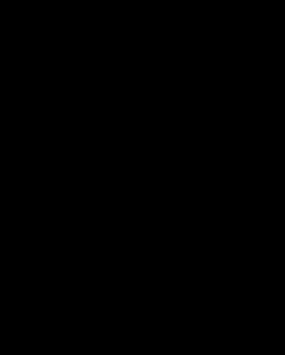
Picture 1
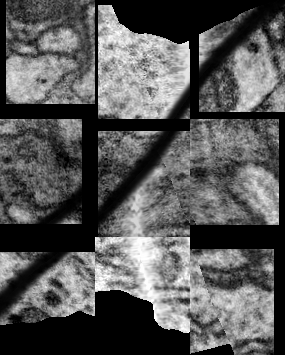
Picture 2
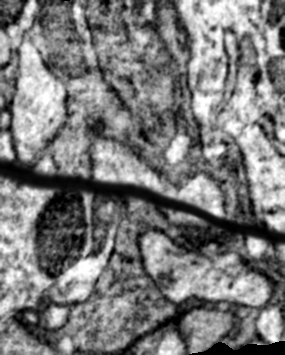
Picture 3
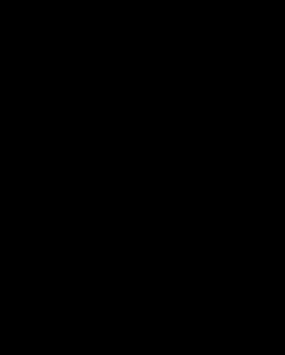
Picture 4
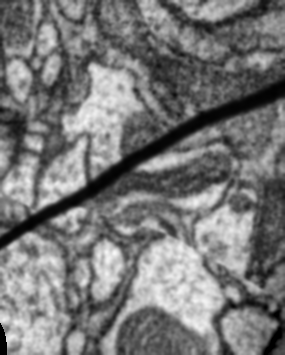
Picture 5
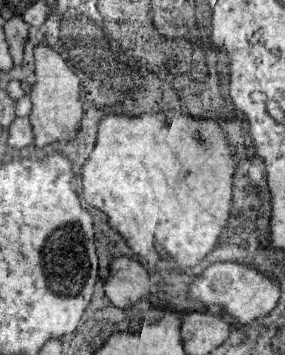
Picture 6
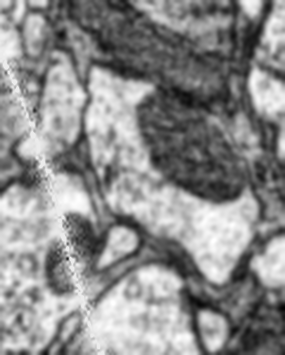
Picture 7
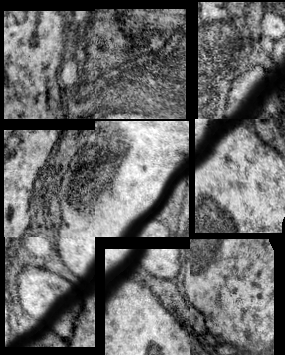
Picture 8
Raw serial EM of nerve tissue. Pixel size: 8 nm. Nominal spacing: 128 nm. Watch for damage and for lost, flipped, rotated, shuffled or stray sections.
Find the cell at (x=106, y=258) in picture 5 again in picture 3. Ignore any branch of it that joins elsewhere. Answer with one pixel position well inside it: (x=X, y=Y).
(x=180, y=274)

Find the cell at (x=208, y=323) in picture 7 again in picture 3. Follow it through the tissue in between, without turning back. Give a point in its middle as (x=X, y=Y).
(x=204, y=328)

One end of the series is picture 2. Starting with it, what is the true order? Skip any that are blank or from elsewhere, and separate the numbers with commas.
2, 3, 6, 8, 7, 5

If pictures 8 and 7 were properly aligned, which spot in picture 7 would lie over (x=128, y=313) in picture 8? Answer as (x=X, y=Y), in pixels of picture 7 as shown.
(x=140, y=309)

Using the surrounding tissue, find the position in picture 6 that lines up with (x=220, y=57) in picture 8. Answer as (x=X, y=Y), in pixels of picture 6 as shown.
(x=83, y=48)

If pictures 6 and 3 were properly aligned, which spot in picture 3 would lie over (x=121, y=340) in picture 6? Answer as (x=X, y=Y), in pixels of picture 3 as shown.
(x=139, y=306)

